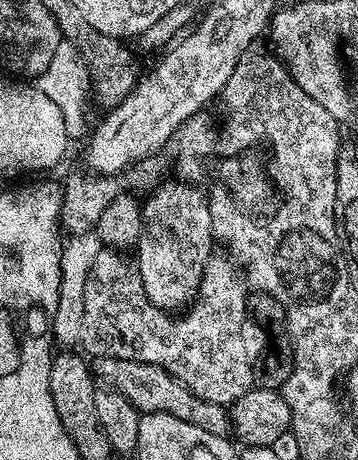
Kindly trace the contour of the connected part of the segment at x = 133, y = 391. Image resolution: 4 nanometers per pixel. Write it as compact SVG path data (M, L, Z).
M96 356L92 360L92 372L105 387L115 388L120 394L124 394L124 398L128 398L128 402L132 402L132 406L140 414L148 412L172 414L172 418L181 418L184 422L192 422L192 426L200 426L200 430L208 430L208 434L225 437L231 435L230 413L227 405L208 402L204 398L192 394L192 390L188 390L188 386L184 386L179 380L172 378L172 374L168 374L168 370L164 370L160 366L152 366L148 362L132 362L128 358Z

